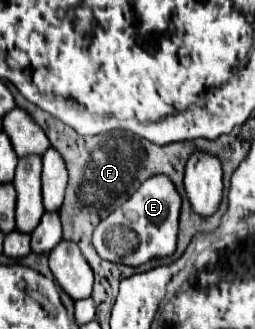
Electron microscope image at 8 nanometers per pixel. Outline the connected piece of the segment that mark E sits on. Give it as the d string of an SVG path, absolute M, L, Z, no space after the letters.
M169 177L147 179L119 209L109 213L93 233L93 247L101 259L139 267L151 259L163 259L175 253L181 197Z

